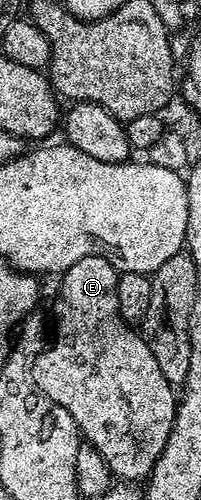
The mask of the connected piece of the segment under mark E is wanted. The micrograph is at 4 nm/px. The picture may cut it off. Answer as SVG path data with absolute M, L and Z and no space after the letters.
M103 255L80 257L76 265L62 272L62 284L54 299L52 342L34 358L32 377L40 394L72 413L79 436L104 457L111 476L118 478L119 475L122 481L142 481L149 476L168 445L168 435L174 428L176 391L164 373L160 373L160 365L156 365L156 357L152 357L152 349L148 349L145 338L120 317L116 305L119 274L118 268Z

